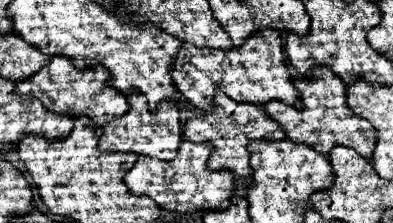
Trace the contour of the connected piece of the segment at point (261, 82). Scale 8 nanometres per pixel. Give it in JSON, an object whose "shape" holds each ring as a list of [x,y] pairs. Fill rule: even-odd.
{"shape":[[[270,31],[270,41],[260,33],[260,37],[252,37],[248,45],[230,51],[216,51],[216,49],[196,49],[194,45],[182,43],[180,53],[172,67],[172,79],[184,99],[206,111],[214,111],[214,95],[216,91],[226,93],[234,101],[264,105],[268,101],[282,101],[292,107],[302,107],[300,93],[292,83],[292,75],[286,67],[284,55],[284,35]]]}

